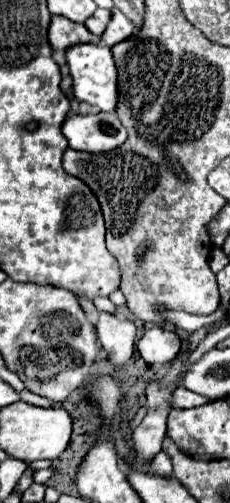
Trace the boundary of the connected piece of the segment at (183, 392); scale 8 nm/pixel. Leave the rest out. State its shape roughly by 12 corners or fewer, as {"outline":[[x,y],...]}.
{"outline":[[179,386],[171,394],[171,408],[207,404],[205,396]]}

